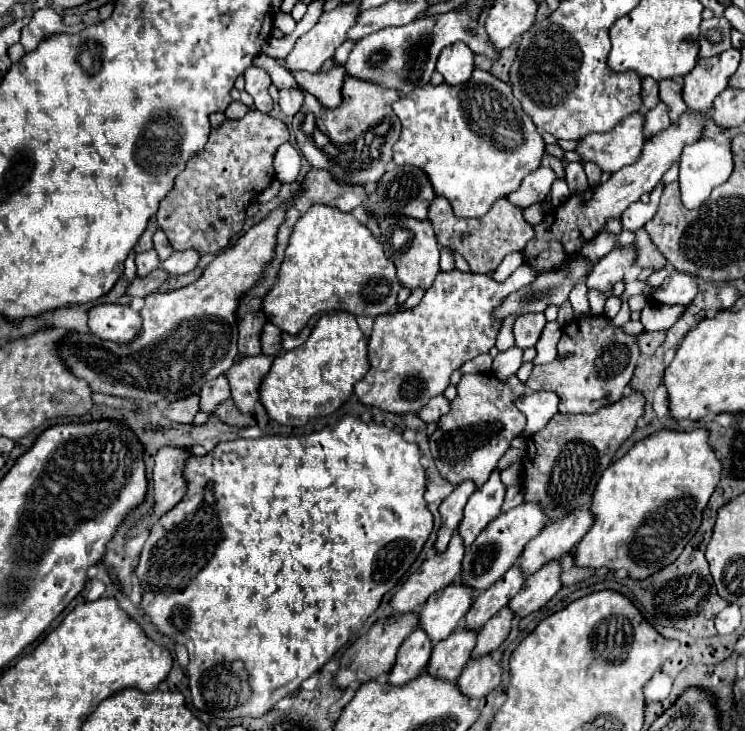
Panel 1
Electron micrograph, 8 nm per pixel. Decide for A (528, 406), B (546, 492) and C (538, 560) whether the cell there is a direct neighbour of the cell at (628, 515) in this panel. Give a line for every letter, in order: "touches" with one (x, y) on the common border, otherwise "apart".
A: apart
B: touches (597, 483)
C: touches (589, 529)

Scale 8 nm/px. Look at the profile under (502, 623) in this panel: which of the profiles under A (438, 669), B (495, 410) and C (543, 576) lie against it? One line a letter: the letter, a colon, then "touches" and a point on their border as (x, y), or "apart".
A: touches (475, 643)
B: apart
C: touches (512, 610)

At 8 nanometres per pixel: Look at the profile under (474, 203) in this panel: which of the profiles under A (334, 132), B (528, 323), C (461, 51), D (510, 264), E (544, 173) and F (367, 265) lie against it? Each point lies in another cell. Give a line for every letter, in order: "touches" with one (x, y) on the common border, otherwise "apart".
A: touches (400, 130)
B: apart
C: touches (460, 83)
D: apart
E: touches (521, 181)
F: apart

